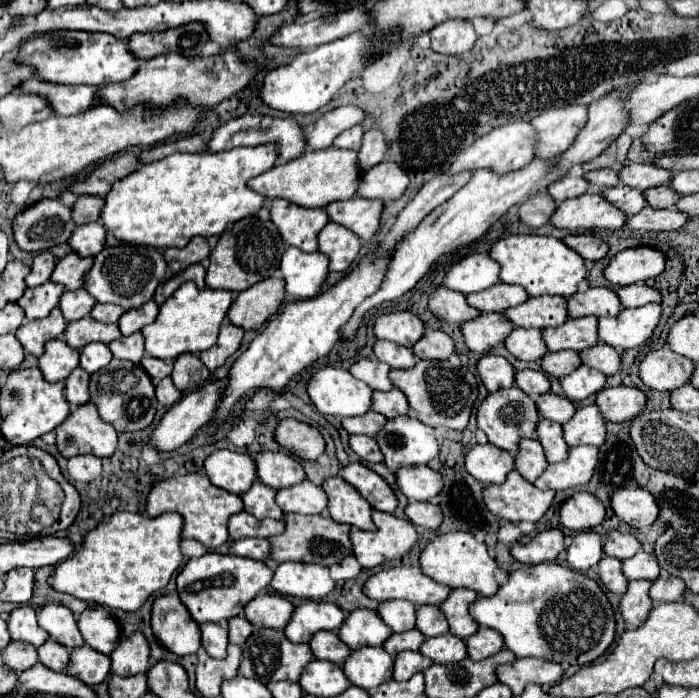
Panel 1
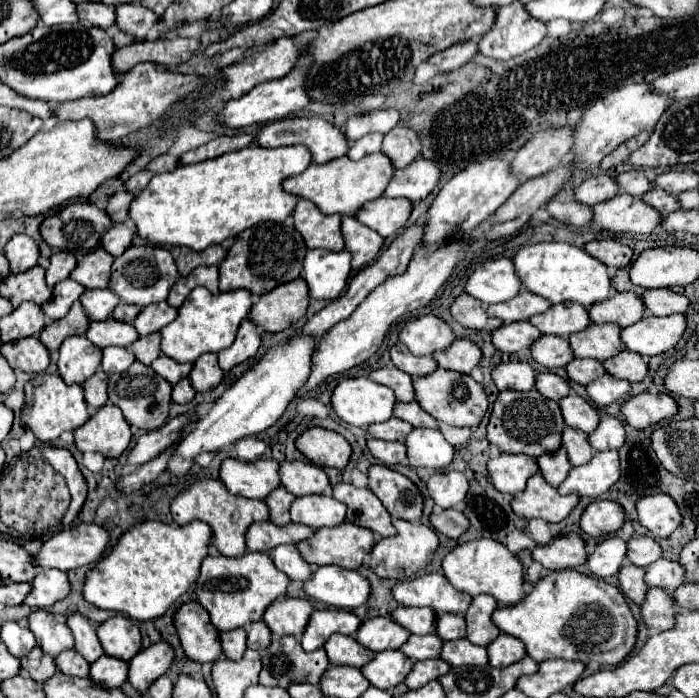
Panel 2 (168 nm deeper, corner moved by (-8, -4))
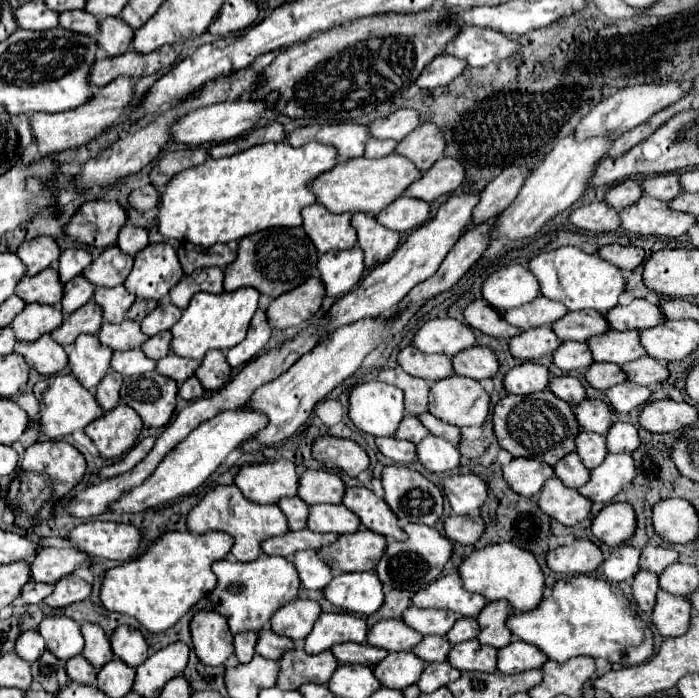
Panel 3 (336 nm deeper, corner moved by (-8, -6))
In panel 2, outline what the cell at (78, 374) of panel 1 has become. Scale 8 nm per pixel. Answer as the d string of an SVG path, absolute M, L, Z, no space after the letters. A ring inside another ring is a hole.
M99 368L97 374L93 374L91 378L87 378L83 382L83 390L85 390L85 402L93 408L101 408L107 402L107 374Z

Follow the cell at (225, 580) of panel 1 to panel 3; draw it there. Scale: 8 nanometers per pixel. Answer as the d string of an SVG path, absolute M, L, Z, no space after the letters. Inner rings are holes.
M261 554L255 562L233 562L221 560L213 564L213 572L219 580L219 586L209 594L209 602L215 612L223 614L229 622L233 634L251 630L259 632L265 622L287 602L297 598L297 590L301 588L299 574L295 566L281 556Z

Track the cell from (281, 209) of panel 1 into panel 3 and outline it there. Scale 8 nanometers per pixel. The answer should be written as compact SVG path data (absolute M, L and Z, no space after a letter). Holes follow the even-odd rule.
M323 204L303 208L303 228L319 254L329 250L347 250L357 244L357 232L351 226L351 212L333 214Z

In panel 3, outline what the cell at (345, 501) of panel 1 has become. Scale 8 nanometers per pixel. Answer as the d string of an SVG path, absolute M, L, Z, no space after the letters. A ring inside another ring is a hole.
M357 486L347 488L343 496L343 504L361 518L361 524L371 532L383 534L389 540L407 540L407 534L397 524L397 516L387 506L387 502L375 496L373 490Z

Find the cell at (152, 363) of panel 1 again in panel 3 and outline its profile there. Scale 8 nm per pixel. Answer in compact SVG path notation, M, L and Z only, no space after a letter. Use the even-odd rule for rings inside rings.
M169 354L157 362L157 372L173 378L177 384L183 384L187 378L195 374L199 366L201 360L189 360L189 358L179 358L177 354Z

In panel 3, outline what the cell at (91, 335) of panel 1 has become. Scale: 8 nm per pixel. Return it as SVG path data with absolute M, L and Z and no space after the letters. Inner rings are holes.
M125 318L121 324L103 322L101 332L97 336L101 344L109 346L111 350L131 350L135 346L141 346L149 338L141 332L141 324L129 318Z

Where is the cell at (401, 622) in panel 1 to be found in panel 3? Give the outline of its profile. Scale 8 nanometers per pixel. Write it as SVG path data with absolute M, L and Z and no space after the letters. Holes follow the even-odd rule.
M409 606L403 612L403 622L407 626L411 626L413 630L421 632L423 636L427 636L427 634L445 636L457 622L457 616L455 616L455 612L447 612L447 610L431 610L431 608L423 610L423 608Z

